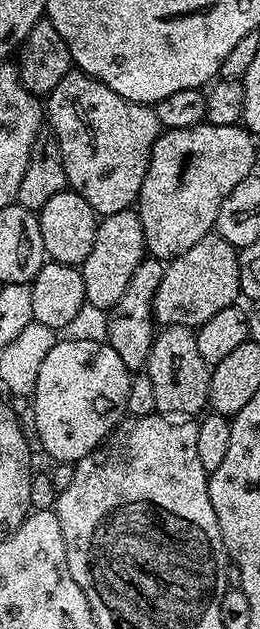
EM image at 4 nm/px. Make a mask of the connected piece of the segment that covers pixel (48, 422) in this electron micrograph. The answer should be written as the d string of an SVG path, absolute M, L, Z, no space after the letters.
M78 337L75 341L55 340L52 351L48 351L48 356L40 367L40 376L36 378L32 394L34 429L38 432L38 441L46 448L47 455L54 457L55 462L77 463L80 458L94 452L109 437L114 426L123 420L131 376L131 370L124 367L120 355L116 355L116 351L112 351L105 340L89 341L86 337Z

